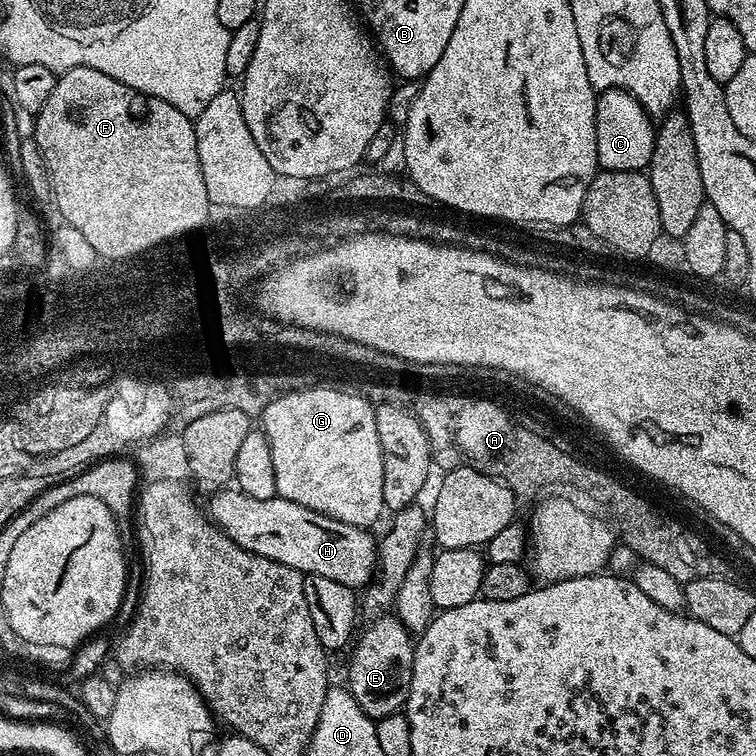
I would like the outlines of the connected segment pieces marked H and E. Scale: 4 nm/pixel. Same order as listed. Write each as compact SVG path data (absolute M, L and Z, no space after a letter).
M239 490L213 492L216 493L209 498L208 508L206 504L207 515L242 550L282 562L282 566L290 566L305 576L331 578L353 590L363 589L377 575L378 540L369 529L338 522L338 518L318 514L281 496L250 498Z
M381 614L368 623L372 624L365 626L364 633L362 628L351 645L346 687L354 702L362 706L370 719L377 721L407 705L416 646L413 633L402 626L395 614Z

